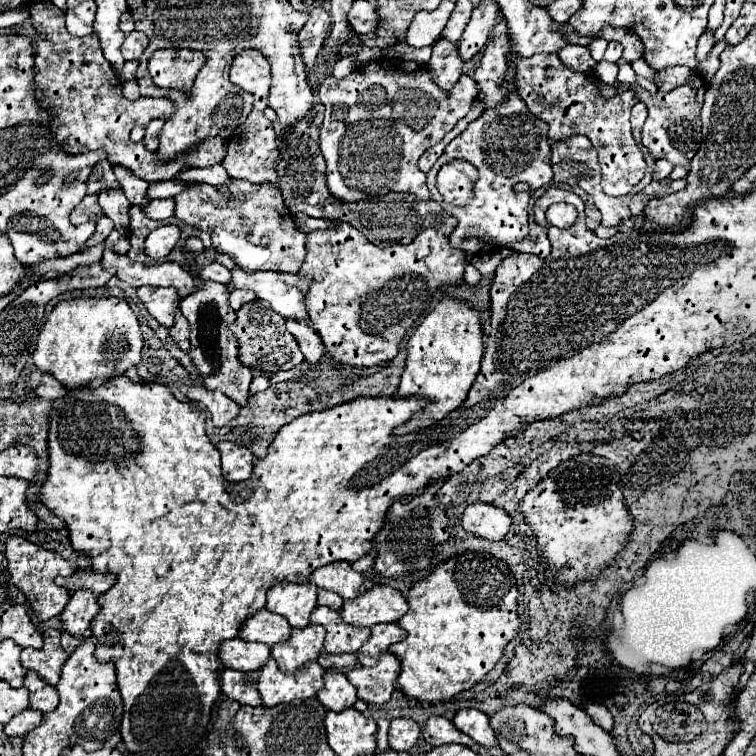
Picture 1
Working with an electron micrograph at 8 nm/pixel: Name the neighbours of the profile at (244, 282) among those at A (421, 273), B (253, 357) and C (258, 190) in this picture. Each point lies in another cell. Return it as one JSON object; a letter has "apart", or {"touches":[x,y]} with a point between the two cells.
{"A":{"touches":[305,295]},"B":{"touches":[272,307]},"C":{"touches":[264,270]}}

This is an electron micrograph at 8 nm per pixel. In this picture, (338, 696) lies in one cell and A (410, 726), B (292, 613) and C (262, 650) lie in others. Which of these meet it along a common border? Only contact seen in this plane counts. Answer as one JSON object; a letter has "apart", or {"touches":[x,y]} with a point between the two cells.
{"A":"apart","B":"apart","C":"apart"}

